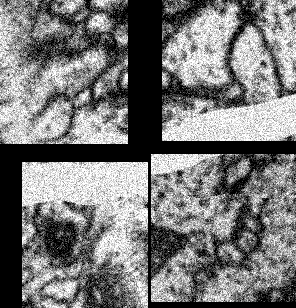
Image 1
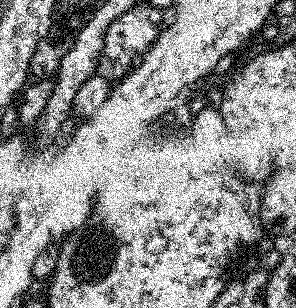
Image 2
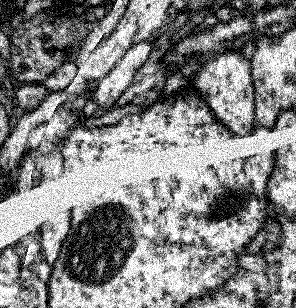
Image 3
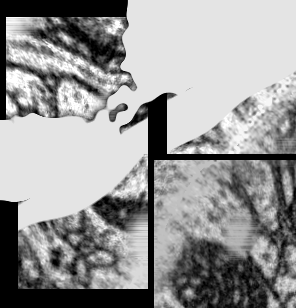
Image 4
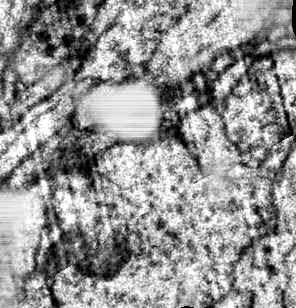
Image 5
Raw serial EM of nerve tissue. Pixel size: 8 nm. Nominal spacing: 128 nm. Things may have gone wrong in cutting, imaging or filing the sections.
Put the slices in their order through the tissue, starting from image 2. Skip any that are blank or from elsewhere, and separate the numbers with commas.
2, 5, 3, 4, 1

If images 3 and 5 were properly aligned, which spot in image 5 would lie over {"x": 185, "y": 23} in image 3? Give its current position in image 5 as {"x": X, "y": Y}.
{"x": 162, "y": 74}

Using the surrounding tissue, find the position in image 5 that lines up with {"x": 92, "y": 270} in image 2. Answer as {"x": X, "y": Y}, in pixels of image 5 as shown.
{"x": 98, "y": 264}

